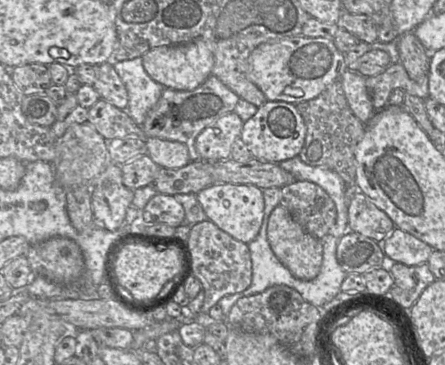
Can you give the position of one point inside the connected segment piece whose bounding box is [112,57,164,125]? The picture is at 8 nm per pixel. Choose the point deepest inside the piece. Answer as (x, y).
(143, 92)

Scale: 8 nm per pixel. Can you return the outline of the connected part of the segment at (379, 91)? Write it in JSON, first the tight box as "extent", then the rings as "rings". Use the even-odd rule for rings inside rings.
{"extent":[365,63,429,111],"rings":[[[401,63],[391,64],[384,72],[365,80],[366,88],[376,111],[387,107],[389,96],[395,89],[401,89],[421,99],[429,97],[428,76],[412,80]]]}

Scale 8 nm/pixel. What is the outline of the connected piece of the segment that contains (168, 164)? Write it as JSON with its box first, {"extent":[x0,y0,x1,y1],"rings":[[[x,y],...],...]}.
{"extent":[146,137,191,168],"rings":[[[147,137],[146,146],[149,157],[161,168],[181,168],[191,161],[187,146],[181,142]]]}

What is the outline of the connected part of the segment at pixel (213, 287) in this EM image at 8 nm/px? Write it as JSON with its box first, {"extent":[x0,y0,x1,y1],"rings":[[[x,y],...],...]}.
{"extent":[184,220,252,322],"rings":[[[206,220],[191,225],[189,237],[184,241],[190,259],[190,275],[199,279],[204,291],[204,302],[197,318],[203,318],[206,322],[206,315],[210,308],[216,305],[226,295],[240,293],[246,290],[252,281],[252,262],[248,244],[238,241],[229,234],[217,227],[212,221]]]}

